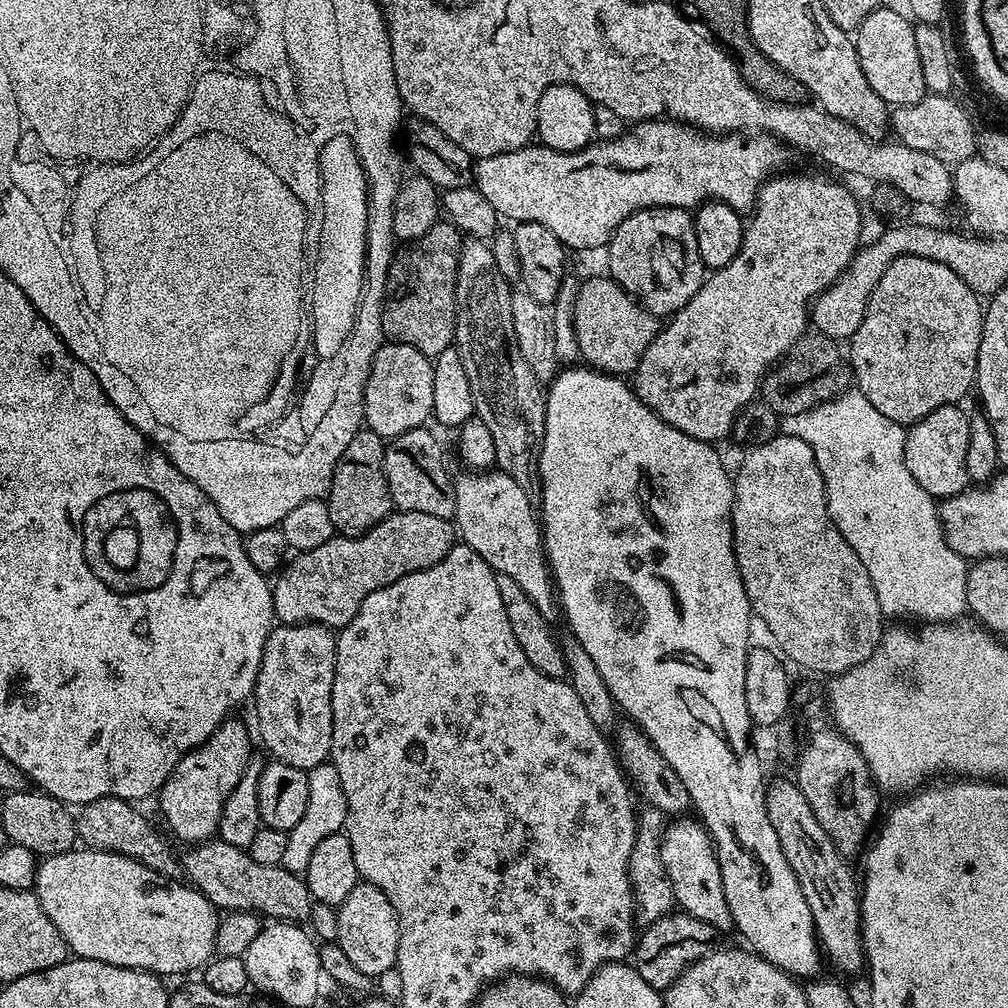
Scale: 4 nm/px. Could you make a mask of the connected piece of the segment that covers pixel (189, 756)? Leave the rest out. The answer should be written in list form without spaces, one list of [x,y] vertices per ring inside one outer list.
[[[229,718],[220,725],[214,734],[204,744],[198,745],[192,751],[187,752],[178,762],[178,766],[172,772],[172,777],[160,787],[158,801],[160,800],[160,812],[168,823],[168,828],[180,840],[185,840],[185,845],[195,846],[204,843],[205,840],[213,839],[217,835],[224,803],[230,798],[234,786],[242,778],[244,768],[250,762],[248,756],[252,752],[252,736],[248,728],[237,718]]]

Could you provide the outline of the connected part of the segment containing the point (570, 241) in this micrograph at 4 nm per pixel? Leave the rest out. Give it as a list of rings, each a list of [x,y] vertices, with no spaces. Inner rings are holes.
[[[661,118],[659,120],[642,120],[636,123],[633,123],[631,127],[629,127],[621,136],[618,138],[614,138],[613,140],[602,140],[597,139],[595,142],[587,144],[585,148],[582,150],[578,150],[577,152],[559,152],[558,150],[554,150],[553,148],[546,148],[541,146],[539,143],[533,142],[528,145],[527,148],[519,148],[518,150],[510,150],[506,154],[494,154],[493,156],[481,156],[479,159],[475,161],[474,164],[474,187],[481,192],[482,196],[486,198],[487,202],[490,202],[490,205],[494,208],[500,218],[512,220],[511,222],[519,222],[525,224],[526,222],[538,222],[542,226],[546,226],[546,230],[550,230],[550,234],[554,234],[554,238],[558,238],[564,244],[565,249],[572,250],[572,248],[577,248],[578,251],[584,252],[587,248],[600,248],[603,249],[608,243],[612,240],[612,236],[618,230],[618,226],[622,223],[626,218],[630,218],[630,214],[634,214],[635,212],[640,212],[644,208],[682,208],[685,210],[695,209],[697,206],[701,204],[706,204],[710,200],[721,200],[723,204],[726,206],[730,206],[734,211],[739,212],[741,214],[747,213],[749,209],[755,205],[756,202],[756,193],[760,191],[760,187],[771,177],[777,175],[785,167],[784,163],[788,160],[788,152],[790,153],[789,145],[779,141],[775,136],[770,136],[767,134],[752,134],[752,135],[744,135],[744,134],[709,134],[707,132],[702,132],[698,128],[692,127],[691,124],[682,124],[679,120],[670,120],[667,118]]]

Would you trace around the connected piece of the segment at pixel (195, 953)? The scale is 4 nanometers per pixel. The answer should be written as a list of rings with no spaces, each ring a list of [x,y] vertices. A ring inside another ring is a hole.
[[[71,850],[56,855],[45,856],[39,861],[36,870],[34,891],[38,898],[38,902],[42,906],[42,910],[46,910],[50,922],[54,922],[54,926],[58,926],[64,943],[67,944],[69,949],[81,960],[97,960],[98,962],[106,962],[110,966],[137,968],[143,972],[154,972],[161,978],[169,978],[168,976],[180,976],[183,972],[192,972],[195,968],[196,971],[203,969],[204,965],[207,964],[209,960],[213,959],[216,951],[218,909],[194,886],[189,886],[184,882],[173,882],[162,874],[148,869],[142,861],[132,860],[130,857],[123,856],[120,853]]]

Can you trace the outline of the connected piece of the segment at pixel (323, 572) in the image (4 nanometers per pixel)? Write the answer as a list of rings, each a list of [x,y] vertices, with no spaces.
[[[399,510],[360,536],[334,534],[314,550],[295,553],[275,577],[271,585],[275,619],[280,624],[322,624],[333,630],[345,628],[370,593],[390,586],[390,582],[398,582],[398,578],[406,574],[421,572],[442,562],[453,543],[452,520]]]

